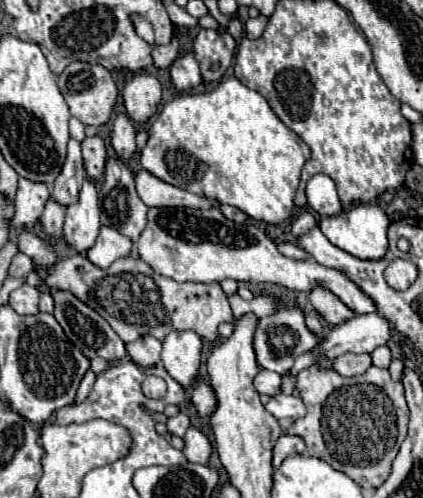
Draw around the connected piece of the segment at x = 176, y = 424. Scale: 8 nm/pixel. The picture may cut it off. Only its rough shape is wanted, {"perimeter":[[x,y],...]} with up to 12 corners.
{"perimeter":[[184,413],[166,421],[172,435],[184,437],[190,419]]}

